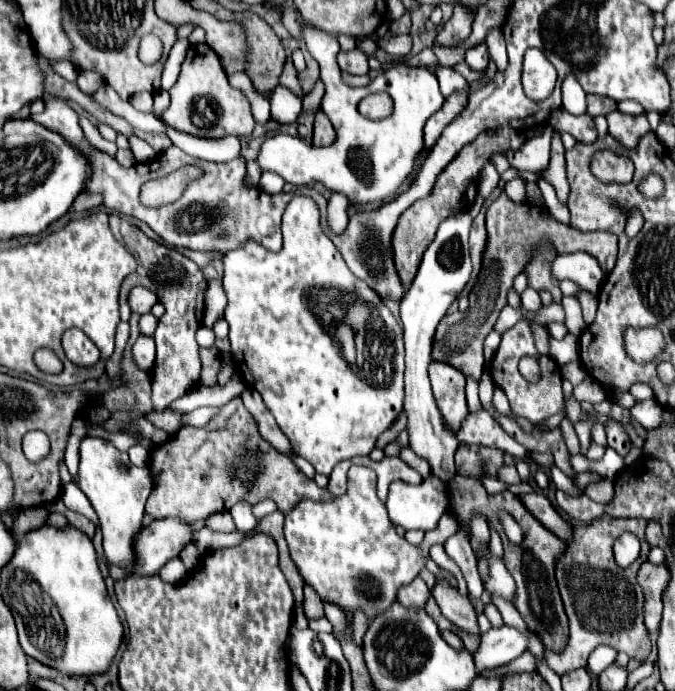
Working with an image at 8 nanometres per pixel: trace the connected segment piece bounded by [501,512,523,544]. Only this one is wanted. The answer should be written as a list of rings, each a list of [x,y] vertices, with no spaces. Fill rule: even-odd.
[[[501,514],[501,522],[503,522],[503,528],[505,528],[505,532],[507,532],[507,536],[509,536],[509,540],[511,542],[515,542],[515,544],[519,544],[521,542],[521,538],[523,538],[523,532],[521,532],[521,528],[519,528],[519,524],[509,516],[509,514]]]

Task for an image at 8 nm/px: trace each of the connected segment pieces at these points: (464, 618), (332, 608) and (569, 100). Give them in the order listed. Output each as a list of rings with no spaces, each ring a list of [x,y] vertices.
[[[441,570],[441,580],[437,580],[435,588],[433,588],[433,598],[437,602],[437,606],[441,608],[443,616],[447,620],[451,620],[453,624],[457,624],[457,628],[471,632],[471,634],[481,634],[479,626],[477,626],[477,614],[473,610],[473,604],[463,598],[451,584],[449,578],[453,578],[451,572]]]
[[[325,604],[325,616],[327,616],[327,620],[333,624],[333,632],[335,632],[335,636],[341,638],[341,636],[345,634],[347,624],[349,624],[345,612],[341,612],[341,608],[335,606],[335,604]]]
[[[567,74],[563,80],[563,108],[575,116],[587,112],[587,92],[573,74]]]

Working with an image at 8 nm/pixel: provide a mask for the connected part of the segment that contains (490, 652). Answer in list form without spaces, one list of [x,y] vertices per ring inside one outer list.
[[[503,624],[501,628],[491,628],[487,634],[481,636],[477,650],[473,652],[475,672],[483,674],[487,670],[495,670],[499,666],[509,664],[519,654],[527,650],[527,636],[519,630]]]

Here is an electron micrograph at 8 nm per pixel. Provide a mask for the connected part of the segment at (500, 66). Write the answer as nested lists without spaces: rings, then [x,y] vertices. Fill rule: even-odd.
[[[489,32],[487,38],[485,38],[485,44],[489,48],[489,54],[491,54],[491,60],[497,64],[497,70],[503,72],[507,68],[507,52],[505,52],[505,40],[503,40],[503,34],[501,32]]]

